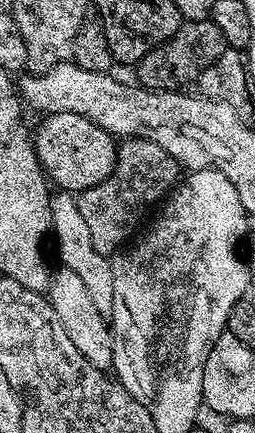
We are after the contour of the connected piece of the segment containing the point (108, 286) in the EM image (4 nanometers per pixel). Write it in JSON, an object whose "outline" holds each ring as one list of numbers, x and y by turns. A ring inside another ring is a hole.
{"outline":[[56,192,50,197,50,216,52,217,51,241,56,241,56,254,60,257,59,265,70,272,78,272,82,285,88,289,92,301,108,316,114,304,114,272,109,255,98,252,90,240,90,227,82,216,82,208,76,203,77,195,72,192]]}

